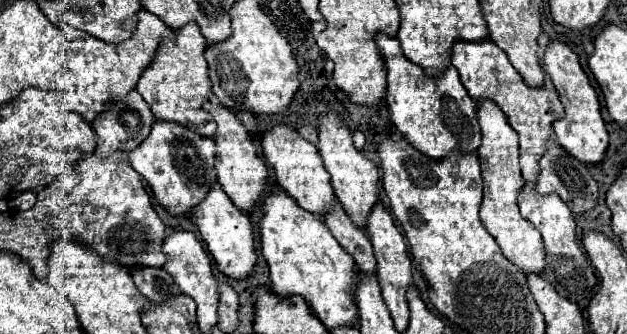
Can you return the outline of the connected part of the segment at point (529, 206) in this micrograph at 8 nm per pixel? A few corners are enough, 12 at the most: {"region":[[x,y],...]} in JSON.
{"region":[[525,185],[519,209],[543,237],[543,277],[581,301],[597,285],[559,195]]}

